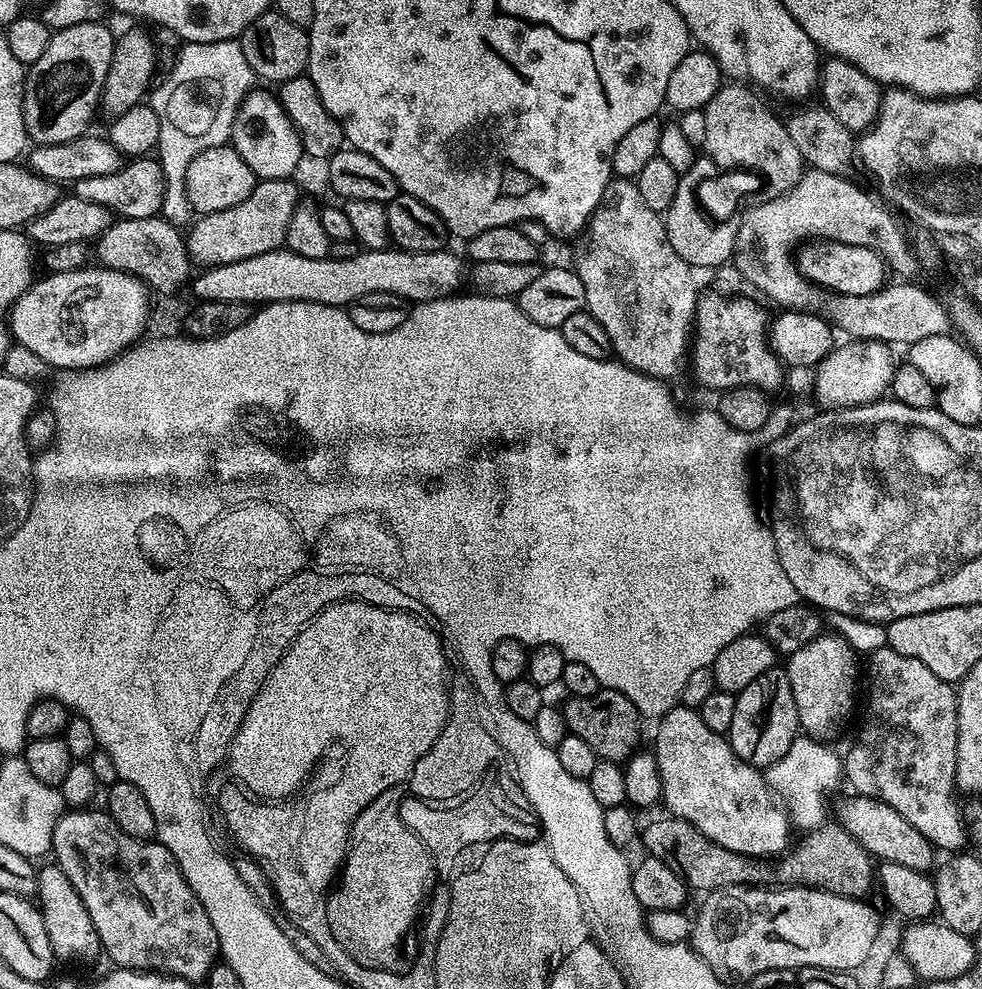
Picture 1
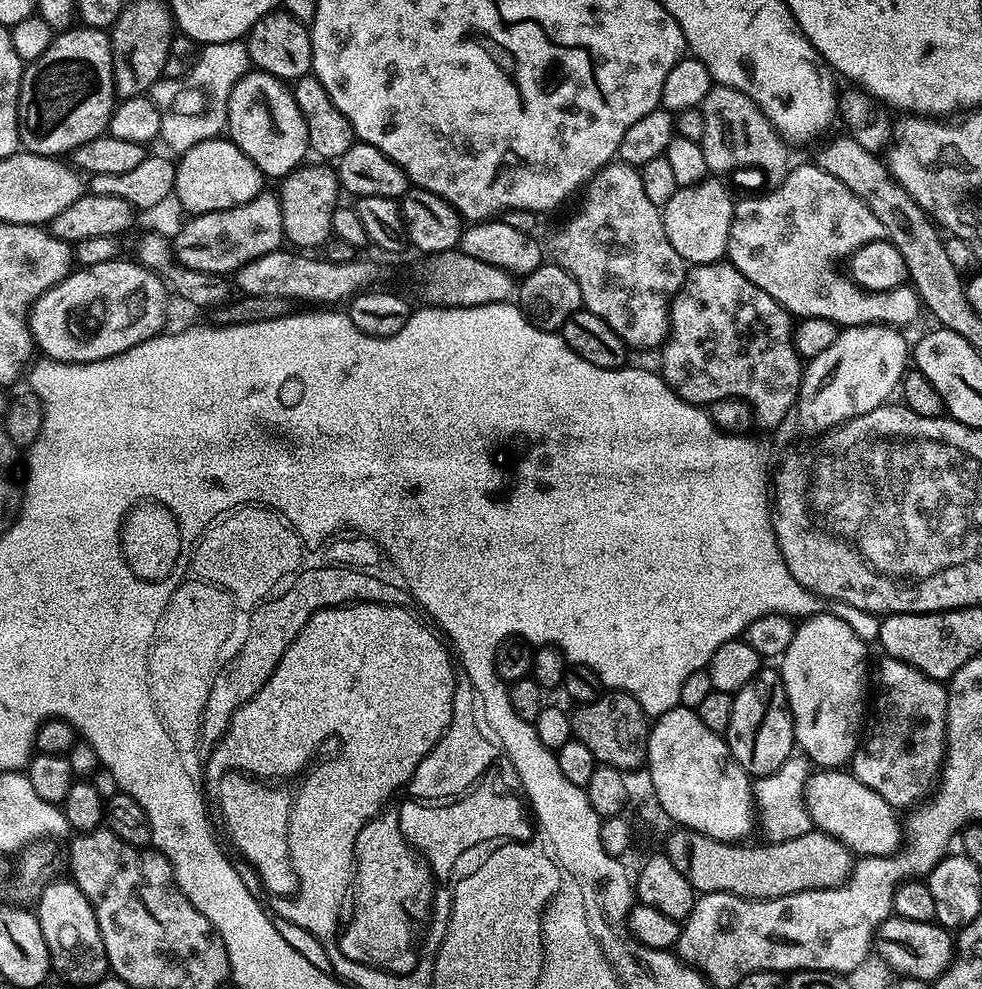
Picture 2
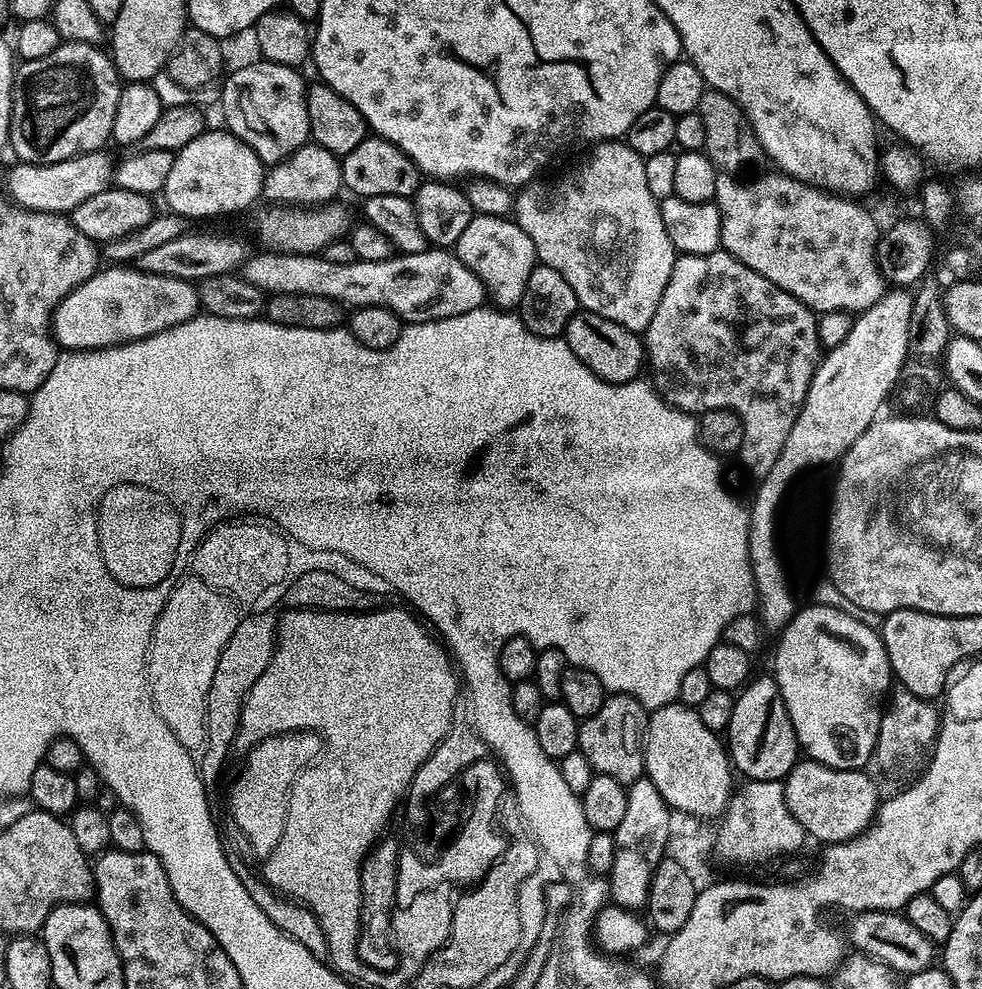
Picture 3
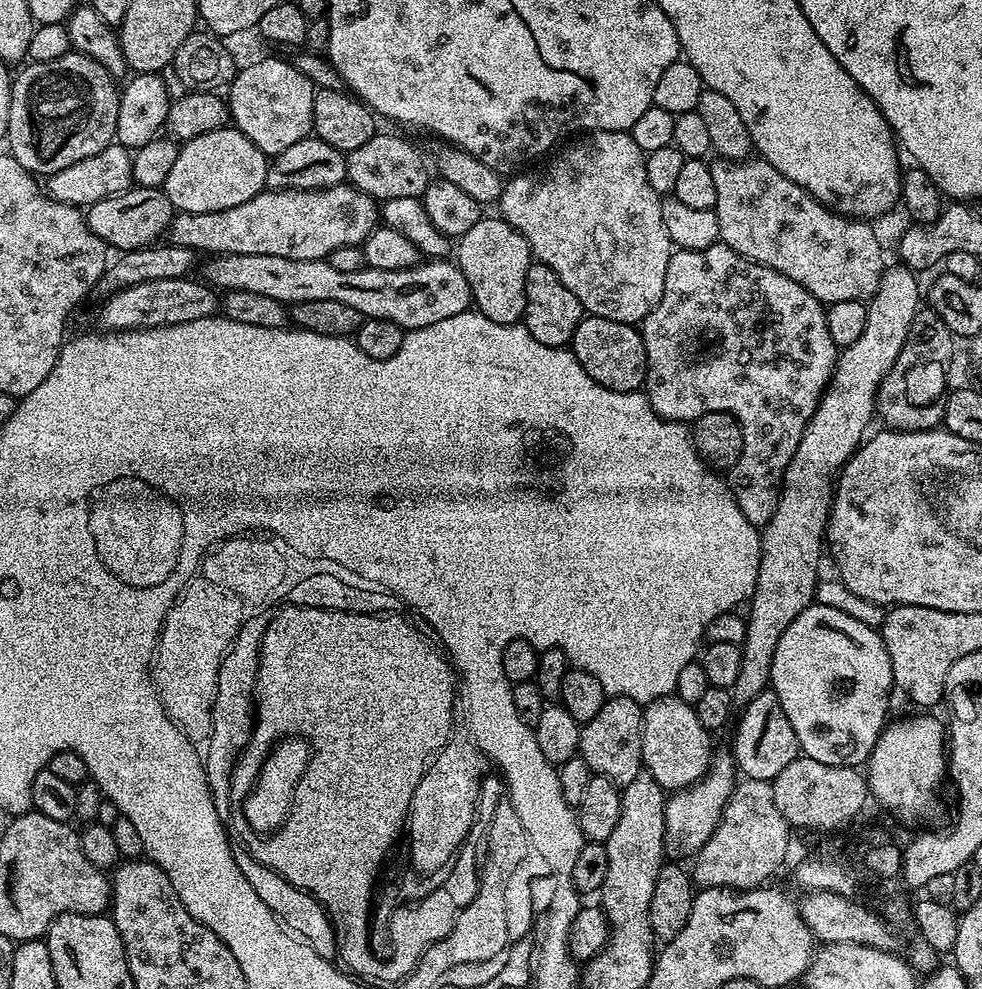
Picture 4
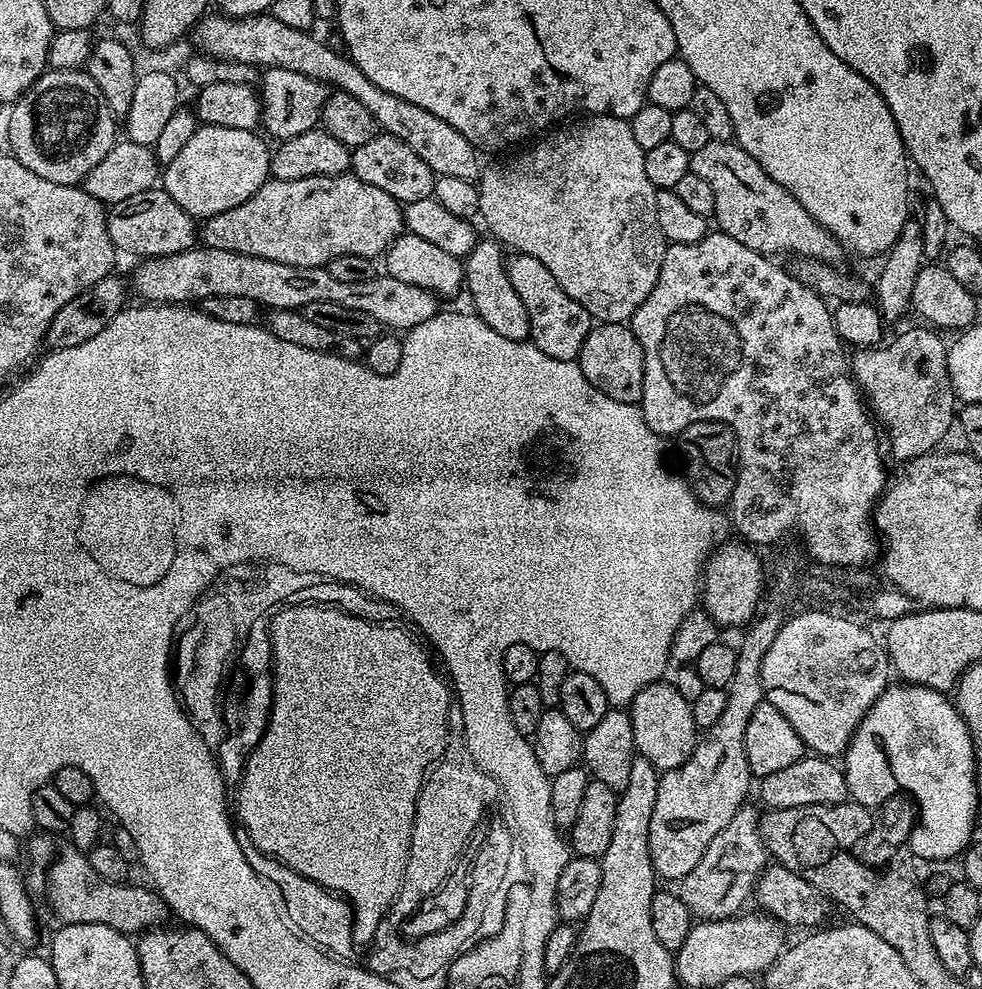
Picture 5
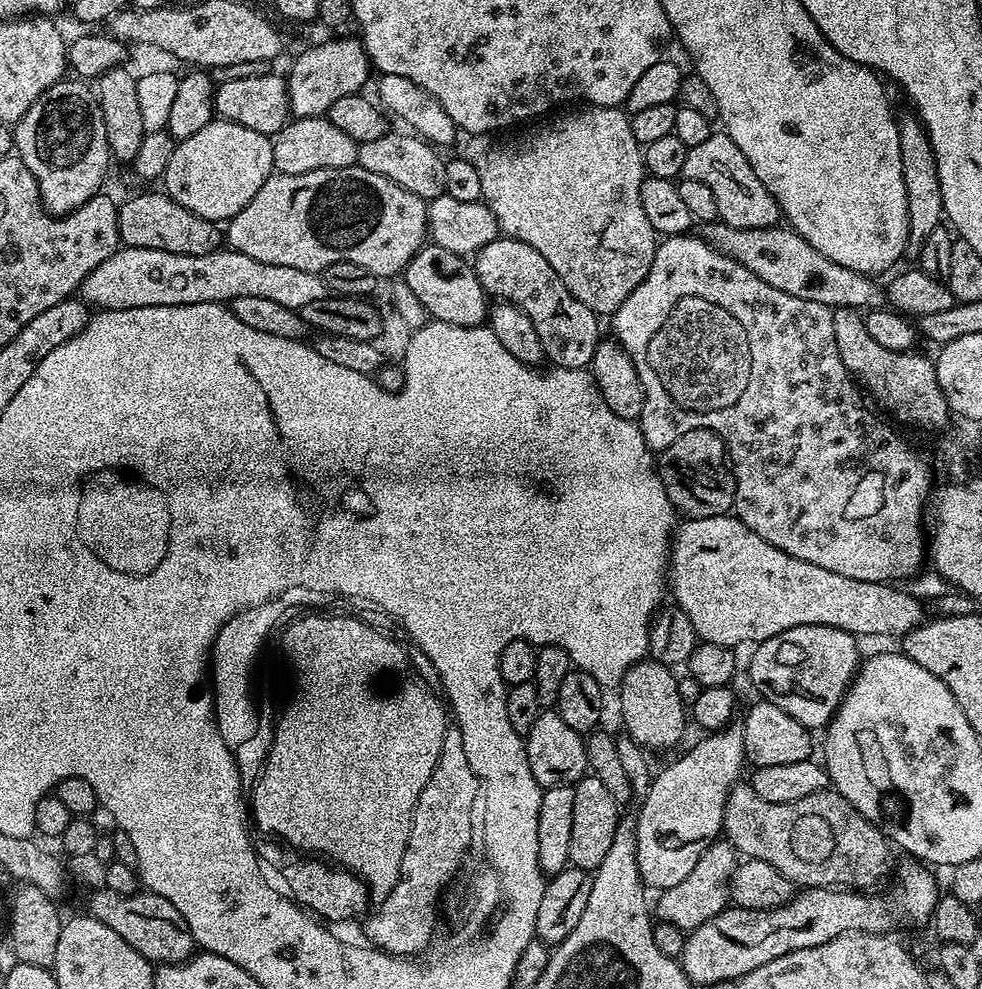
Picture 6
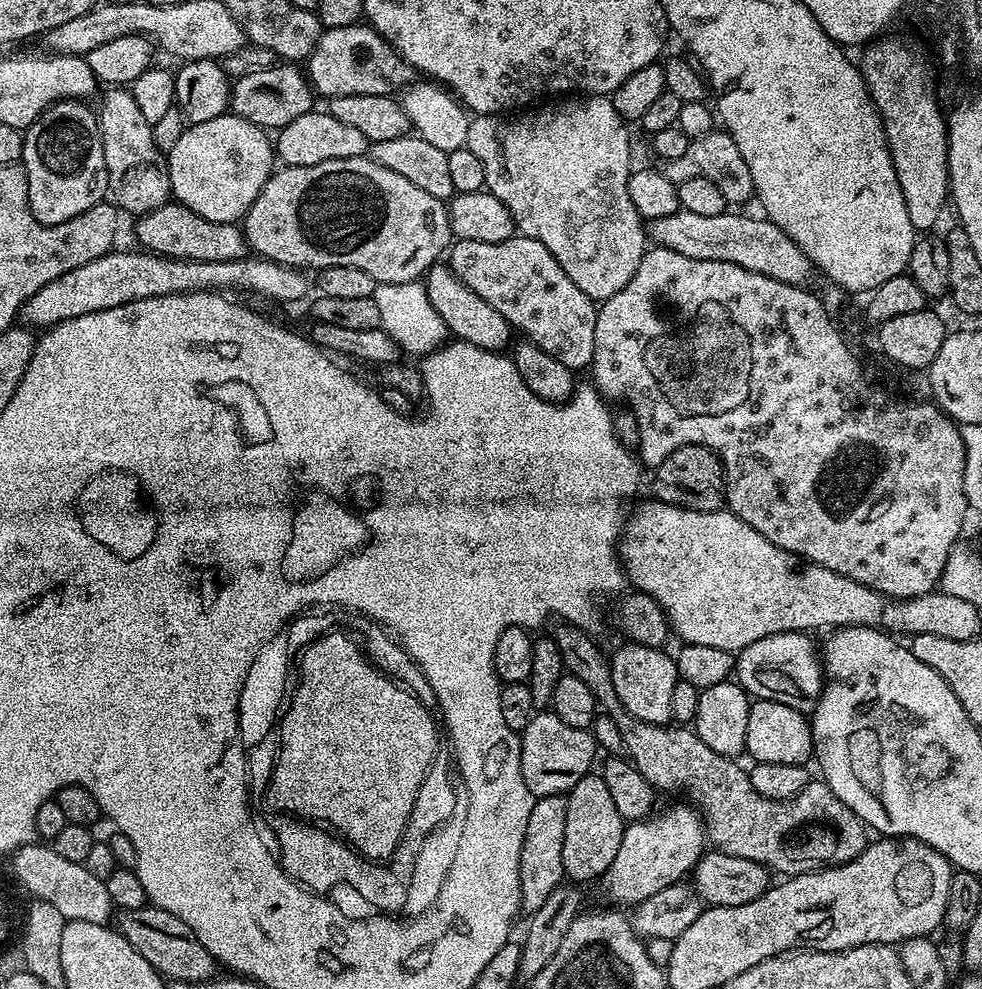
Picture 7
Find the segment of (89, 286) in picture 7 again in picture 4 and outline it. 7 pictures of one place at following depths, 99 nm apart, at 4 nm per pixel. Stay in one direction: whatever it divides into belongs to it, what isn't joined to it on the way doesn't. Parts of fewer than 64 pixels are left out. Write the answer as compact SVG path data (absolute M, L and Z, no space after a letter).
M216 254L209 260L212 261L205 266L204 272L208 275L207 283L213 289L225 293L249 291L264 294L285 306L314 300L346 302L346 306L354 306L354 310L366 318L389 320L405 330L434 326L434 322L442 322L442 318L454 318L454 314L469 311L472 304L472 291L462 270L448 258L432 258L402 270L378 270L365 266L350 274L330 266L327 259L295 260L274 258L270 254Z

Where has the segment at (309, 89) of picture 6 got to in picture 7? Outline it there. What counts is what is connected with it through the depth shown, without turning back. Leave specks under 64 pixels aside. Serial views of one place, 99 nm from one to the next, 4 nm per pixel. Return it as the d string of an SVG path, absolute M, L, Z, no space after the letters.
M363 23L324 28L306 61L306 75L313 93L323 98L342 94L392 96L408 88L414 80L412 67L371 26Z

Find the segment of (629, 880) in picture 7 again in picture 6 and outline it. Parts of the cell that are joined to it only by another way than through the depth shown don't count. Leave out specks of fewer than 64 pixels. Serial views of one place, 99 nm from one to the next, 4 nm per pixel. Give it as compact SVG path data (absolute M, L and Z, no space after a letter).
M732 722L720 729L701 735L701 740L685 756L668 764L660 773L651 777L649 788L642 793L640 813L634 816L637 840L637 858L640 877L649 889L663 890L678 886L694 866L698 858L721 835L724 827L724 807L732 788L741 779L740 771L746 768L744 754L744 725Z

